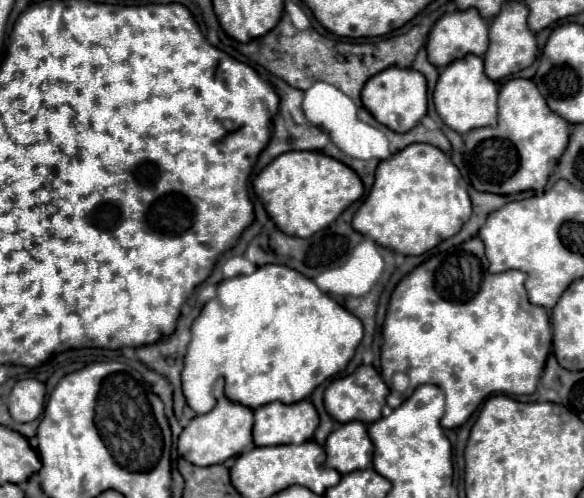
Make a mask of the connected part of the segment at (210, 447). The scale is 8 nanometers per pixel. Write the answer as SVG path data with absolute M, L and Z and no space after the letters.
M218 378L214 386L216 406L202 416L194 416L190 424L182 430L178 438L178 452L196 466L212 466L222 464L232 456L238 456L244 448L254 446L252 440L252 426L254 426L254 412L248 406L232 402L224 392L224 380Z

